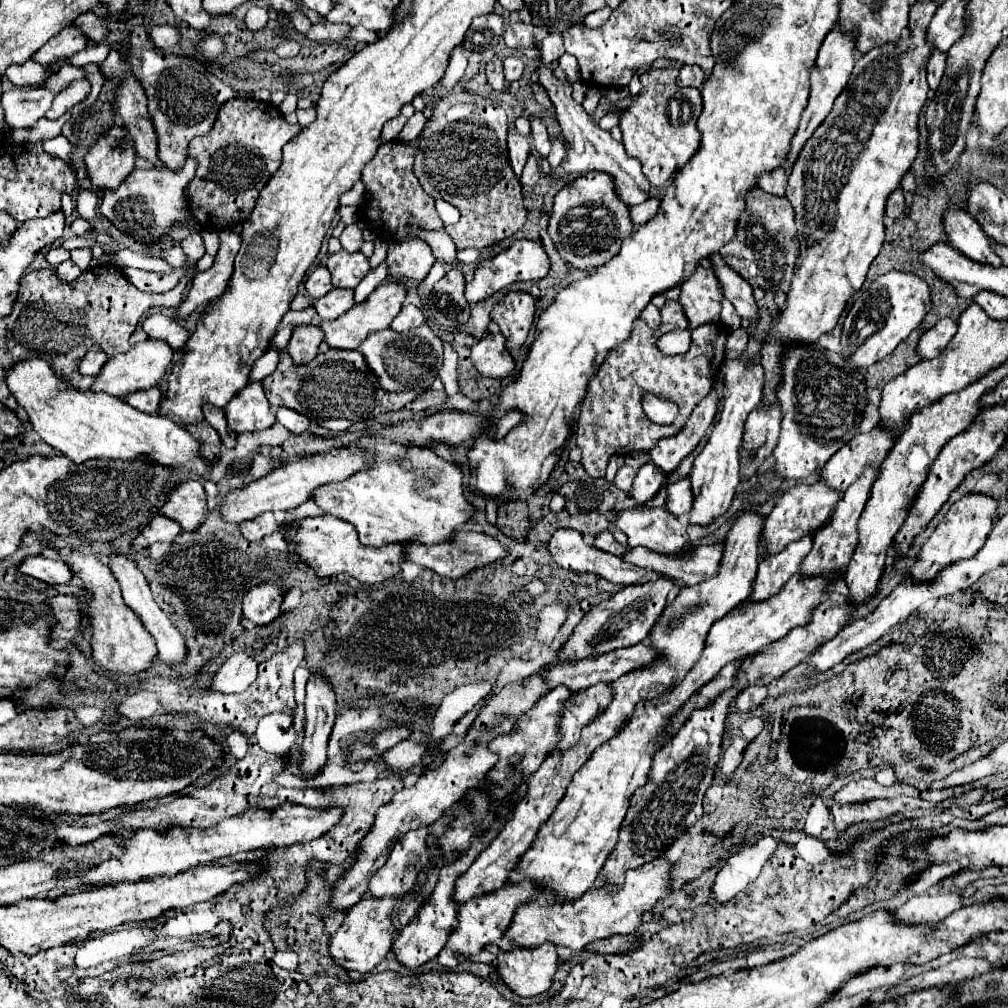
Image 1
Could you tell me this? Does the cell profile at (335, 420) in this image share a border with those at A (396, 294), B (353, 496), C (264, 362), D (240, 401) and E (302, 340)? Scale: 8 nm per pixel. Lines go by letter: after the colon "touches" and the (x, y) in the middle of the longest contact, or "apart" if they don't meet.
A: touches (344, 349)
B: apart
C: touches (275, 367)
D: touches (266, 396)
E: touches (292, 360)

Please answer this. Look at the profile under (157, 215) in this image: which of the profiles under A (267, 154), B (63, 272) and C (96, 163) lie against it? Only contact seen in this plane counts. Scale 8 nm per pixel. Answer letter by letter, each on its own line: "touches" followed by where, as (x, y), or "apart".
A: touches (188, 182)
B: apart
C: touches (121, 183)

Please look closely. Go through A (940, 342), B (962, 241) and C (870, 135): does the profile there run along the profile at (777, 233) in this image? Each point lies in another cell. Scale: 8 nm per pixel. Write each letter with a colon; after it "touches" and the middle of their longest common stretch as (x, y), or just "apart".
A: apart
B: apart
C: touches (797, 240)

